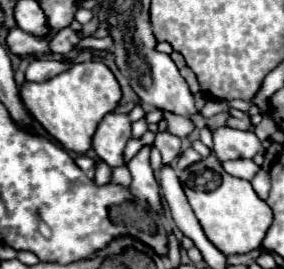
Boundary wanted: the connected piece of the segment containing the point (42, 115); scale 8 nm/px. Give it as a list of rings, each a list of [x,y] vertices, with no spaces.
[[[85,61],[71,65],[67,71],[49,81],[23,83],[21,99],[27,111],[41,123],[41,127],[67,151],[87,153],[91,149],[91,137],[99,121],[117,107],[121,99],[121,87],[103,61]]]

